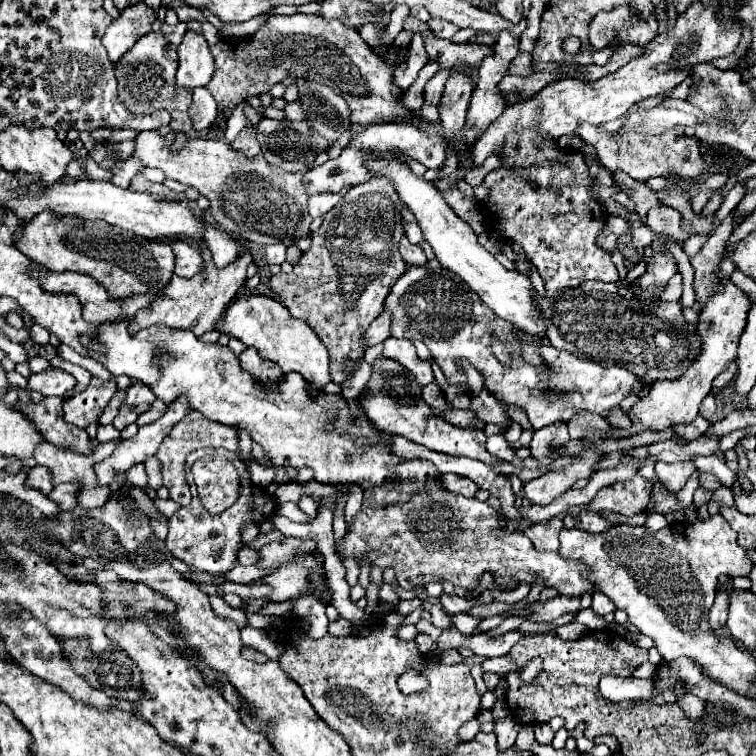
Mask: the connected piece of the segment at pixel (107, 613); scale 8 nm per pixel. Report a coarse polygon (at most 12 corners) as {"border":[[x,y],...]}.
{"border":[[111,569],[91,571],[103,617],[143,617],[175,605],[149,587],[119,583]]}

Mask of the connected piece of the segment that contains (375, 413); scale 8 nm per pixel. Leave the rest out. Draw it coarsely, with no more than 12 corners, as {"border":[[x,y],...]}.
{"border":[[375,359],[359,397],[369,421],[439,453],[505,463],[483,429],[433,415],[421,385]]}

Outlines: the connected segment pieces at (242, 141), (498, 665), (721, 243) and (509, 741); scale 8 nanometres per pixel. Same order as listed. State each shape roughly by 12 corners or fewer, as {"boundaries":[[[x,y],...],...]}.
{"boundaries":[[[251,107],[243,109],[247,125],[231,143],[233,149],[255,157],[261,151],[255,139],[261,115]],[[509,655],[485,659],[483,671],[505,677],[517,669]],[[735,209],[690,262],[696,301],[717,287],[716,266],[736,229]],[[513,717],[493,721],[499,749],[513,747],[521,723]]]}

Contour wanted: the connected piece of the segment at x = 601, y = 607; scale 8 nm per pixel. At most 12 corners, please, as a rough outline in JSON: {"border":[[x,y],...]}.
{"border":[[599,591],[593,593],[597,615],[613,613],[617,607]]}

